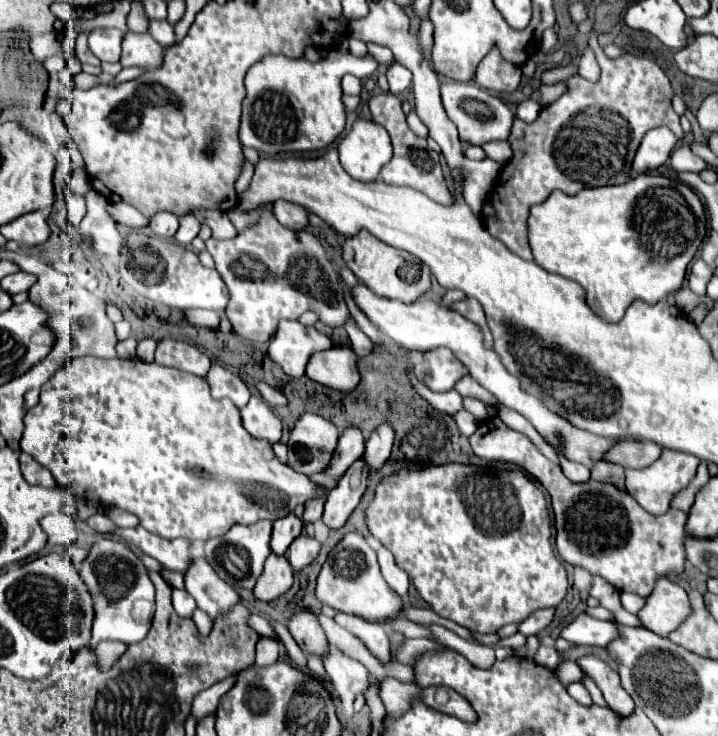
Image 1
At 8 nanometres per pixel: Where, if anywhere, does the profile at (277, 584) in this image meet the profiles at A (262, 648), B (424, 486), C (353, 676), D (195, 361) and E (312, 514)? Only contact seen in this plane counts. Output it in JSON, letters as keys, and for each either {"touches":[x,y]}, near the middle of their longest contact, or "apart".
{"A":"apart","B":"apart","C":"apart","D":"apart","E":"apart"}

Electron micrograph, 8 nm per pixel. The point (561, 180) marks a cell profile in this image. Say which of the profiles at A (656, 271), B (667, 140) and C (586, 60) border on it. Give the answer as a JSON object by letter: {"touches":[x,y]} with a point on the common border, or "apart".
{"A":{"touches":[566,193]},"B":{"touches":[643,136]},"C":{"touches":[597,64]}}

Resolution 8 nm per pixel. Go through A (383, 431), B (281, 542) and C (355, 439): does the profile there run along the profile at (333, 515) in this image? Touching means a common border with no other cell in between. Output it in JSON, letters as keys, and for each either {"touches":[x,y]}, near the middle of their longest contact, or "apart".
{"A":{"touches":[366,465]},"B":"apart","C":{"touches":[349,467]}}

